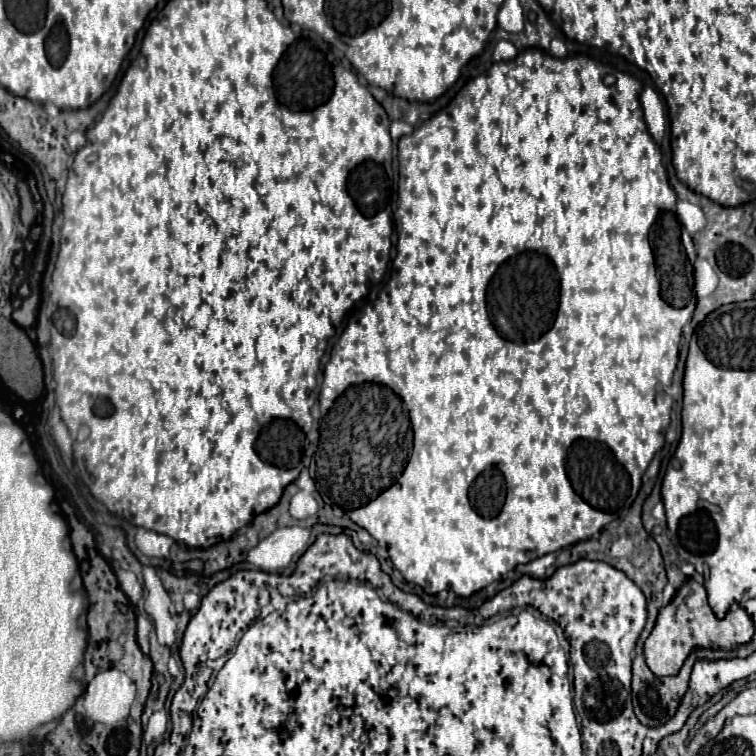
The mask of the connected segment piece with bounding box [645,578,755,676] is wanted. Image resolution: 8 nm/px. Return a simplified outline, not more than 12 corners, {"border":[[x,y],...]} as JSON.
{"border":[[695,578],[659,610],[645,662],[675,676],[693,648],[731,650],[753,636],[733,606],[723,620]]}

